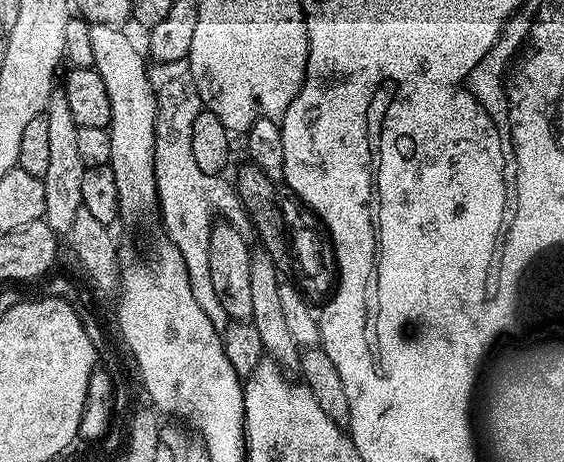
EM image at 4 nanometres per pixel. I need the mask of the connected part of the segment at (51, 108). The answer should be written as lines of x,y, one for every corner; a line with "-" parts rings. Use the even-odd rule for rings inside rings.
56,91
48,99
45,117
48,119
48,135
50,136
50,158
48,171
41,177
44,183
45,223
56,235
69,234
72,223
76,219
76,211
83,209
80,199
80,179
84,179
86,164
80,159
80,150
76,135
78,125
72,119
72,110
68,107
65,92

